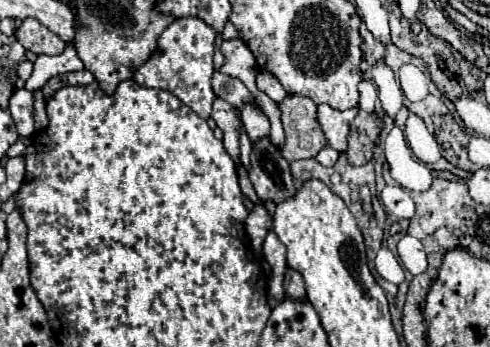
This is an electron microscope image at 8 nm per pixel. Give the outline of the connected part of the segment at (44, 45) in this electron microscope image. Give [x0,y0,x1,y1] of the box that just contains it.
[16,18,66,56]

